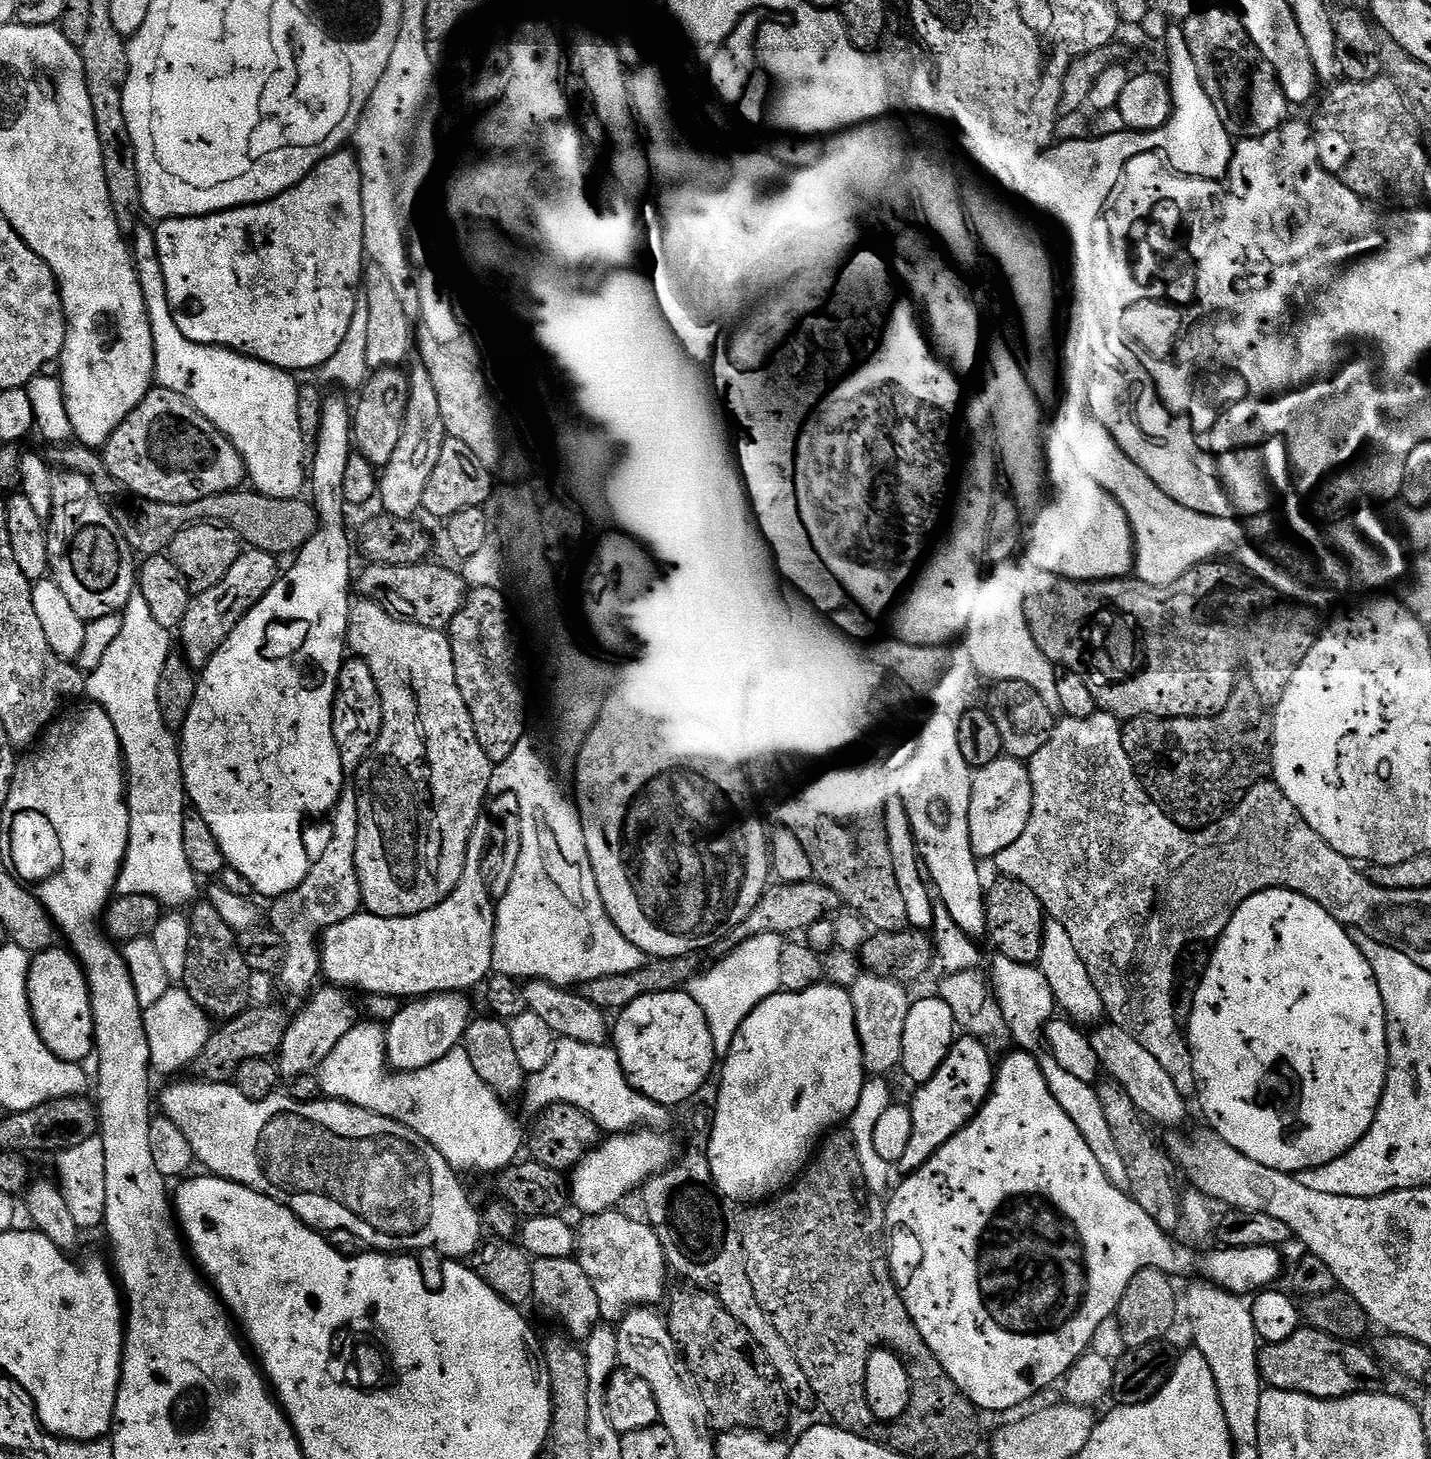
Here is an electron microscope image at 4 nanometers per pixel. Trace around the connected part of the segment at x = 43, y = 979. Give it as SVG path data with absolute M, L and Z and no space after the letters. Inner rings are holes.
M57 946L35 953L32 967L28 969L28 1004L32 1008L32 1020L40 1032L40 1037L59 1060L80 1064L87 1056L93 1055L95 1024L92 1021L91 994L85 971L71 951Z

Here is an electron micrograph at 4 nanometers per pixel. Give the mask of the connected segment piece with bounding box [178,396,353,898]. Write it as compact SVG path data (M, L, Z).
M328 396L325 398L322 404L322 410L320 412L320 432L318 434L318 440L316 442L316 450L314 452L314 458L310 460L310 473L308 476L308 482L311 488L312 484L312 496L310 495L312 505L317 513L317 523L319 524L319 528L312 535L312 539L307 540L304 543L304 547L300 549L299 552L295 553L294 559L296 560L292 564L292 569L289 570L288 573L281 575L275 586L272 587L267 594L262 597L262 599L257 600L256 604L252 609L249 610L245 616L238 621L236 624L235 630L232 631L228 635L227 640L224 641L222 647L220 647L214 655L212 655L212 659L208 661L207 664L204 665L202 671L198 676L198 687L195 693L195 699L191 706L191 709L188 711L188 716L185 718L184 723L182 725L182 731L184 733L179 733L178 743L179 743L179 754L180 754L180 770L184 773L184 791L190 797L191 803L192 800L196 803L195 811L198 813L200 817L208 823L208 829L214 834L214 838L218 842L218 846L222 850L222 854L224 855L224 859L226 861L227 867L233 868L235 872L239 874L244 881L247 882L249 889L253 893L261 892L264 896L272 896L271 898L279 898L281 896L287 896L289 892L293 892L298 885L301 884L302 881L306 877L308 877L308 873L310 871L310 860L308 864L308 848L304 845L304 836L300 831L304 828L304 819L307 816L320 816L323 812L331 813L333 809L335 809L336 805L340 803L342 799L342 793L340 793L340 787L344 784L344 779L346 779L346 773L344 767L342 766L342 758L340 757L340 747L336 745L336 739L334 738L334 734L332 733L332 702L336 694L336 690L338 687L338 681L340 678L340 669L346 659L346 641L348 638L348 628L350 625L350 618L348 618L348 612L350 616L350 606L348 610L348 579L352 576L352 568L348 565L348 548L344 545L344 532L340 527L344 524L344 516L342 514L342 506L344 507L344 499L343 499L343 488L344 488L344 480L345 480L345 472L346 472L346 462L349 457L352 455L352 406L351 403L347 402L347 400L342 396Z

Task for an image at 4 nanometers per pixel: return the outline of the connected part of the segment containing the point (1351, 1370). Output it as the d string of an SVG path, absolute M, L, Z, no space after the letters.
M1304 1326L1286 1342L1264 1344L1259 1349L1260 1378L1268 1388L1301 1392L1319 1400L1341 1400L1357 1392L1374 1392L1381 1387L1382 1373L1376 1360L1359 1343L1335 1340L1314 1327Z

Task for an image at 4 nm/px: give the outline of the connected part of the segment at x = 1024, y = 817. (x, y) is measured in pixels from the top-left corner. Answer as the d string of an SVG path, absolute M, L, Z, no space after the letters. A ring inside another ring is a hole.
M1001 758L979 769L972 777L970 838L977 857L996 858L1018 838L1030 822L1032 812L1031 774L1019 760Z

